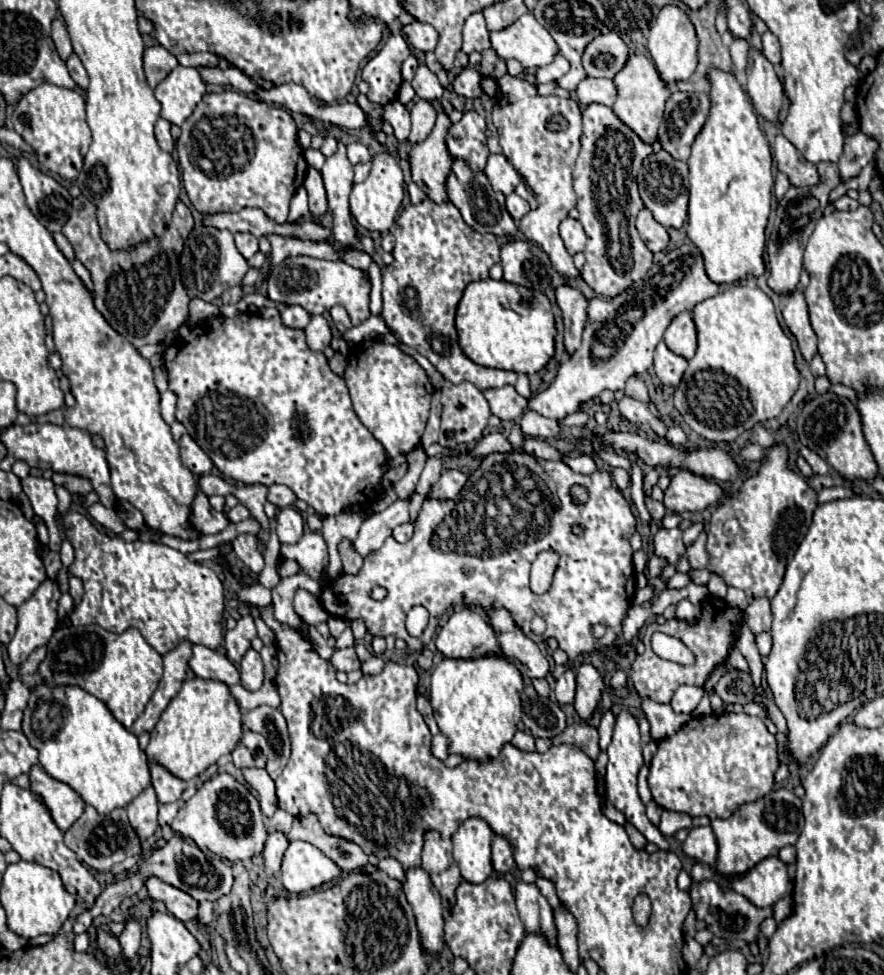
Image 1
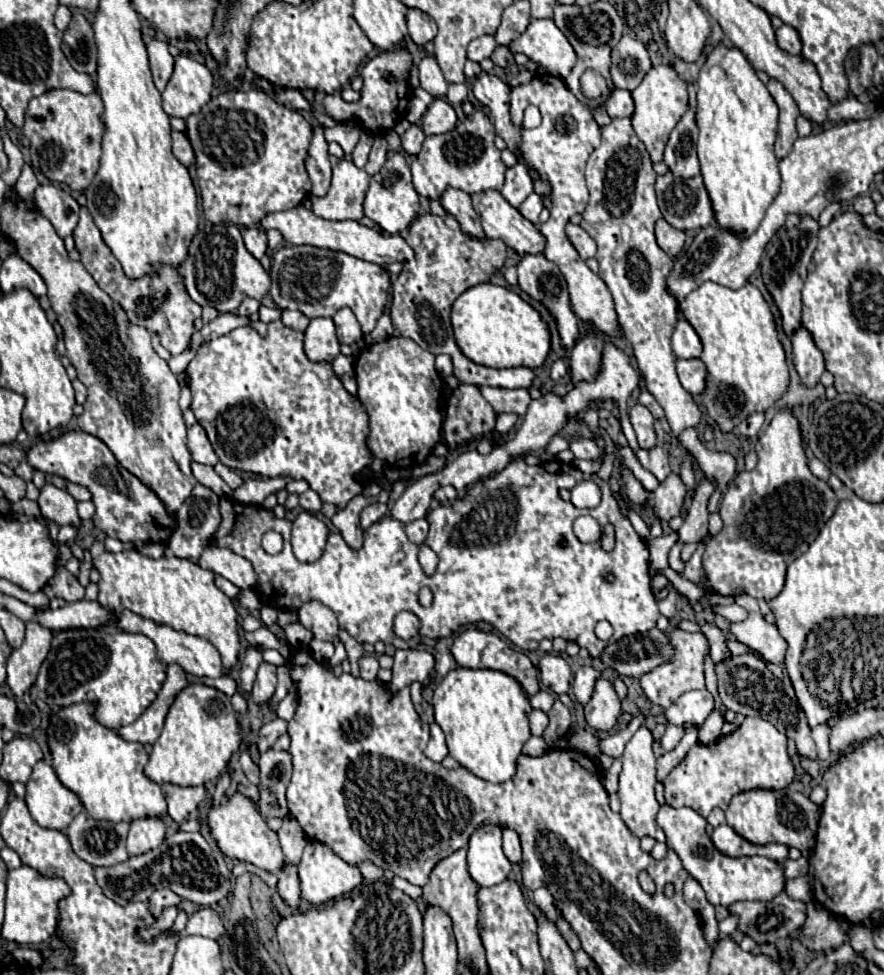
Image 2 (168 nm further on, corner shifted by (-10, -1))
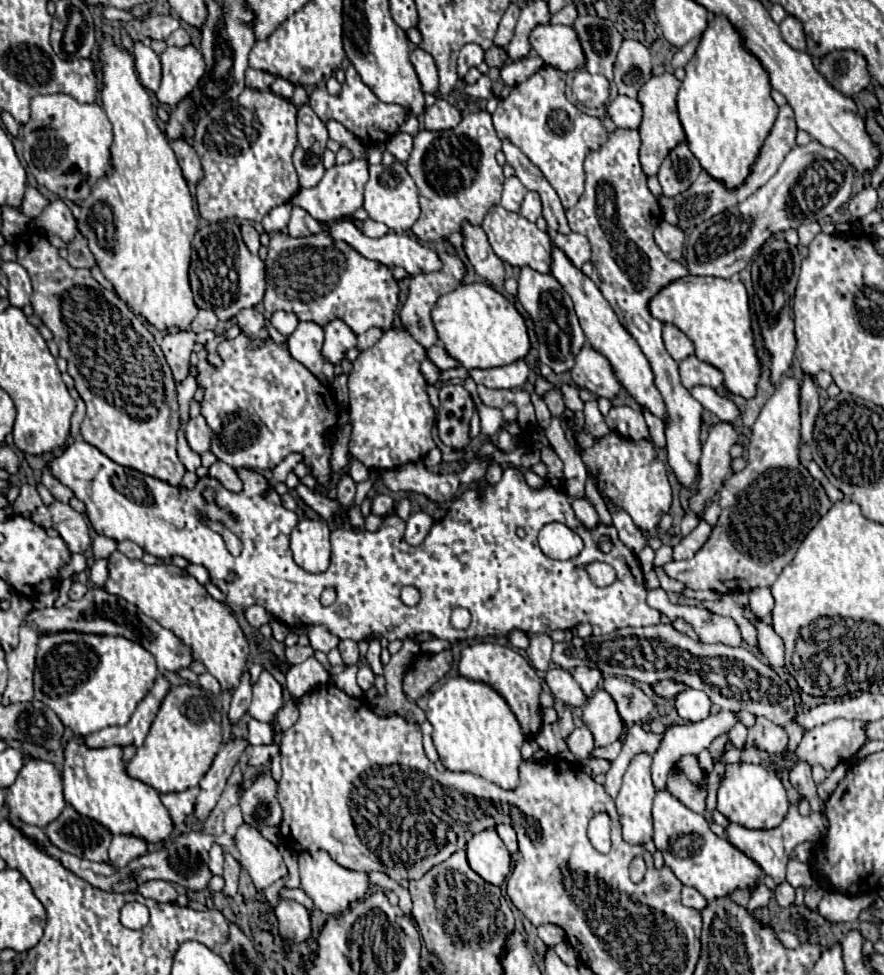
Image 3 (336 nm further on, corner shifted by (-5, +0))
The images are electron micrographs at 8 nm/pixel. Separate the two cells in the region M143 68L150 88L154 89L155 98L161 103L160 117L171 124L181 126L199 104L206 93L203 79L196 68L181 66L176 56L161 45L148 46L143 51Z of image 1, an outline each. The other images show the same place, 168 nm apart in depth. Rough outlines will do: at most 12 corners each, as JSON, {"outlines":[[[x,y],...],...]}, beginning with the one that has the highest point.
{"outlines":[[[161,45],[143,51],[144,73],[156,88],[178,64]],[[178,64],[154,88],[160,117],[181,126],[206,93]]]}

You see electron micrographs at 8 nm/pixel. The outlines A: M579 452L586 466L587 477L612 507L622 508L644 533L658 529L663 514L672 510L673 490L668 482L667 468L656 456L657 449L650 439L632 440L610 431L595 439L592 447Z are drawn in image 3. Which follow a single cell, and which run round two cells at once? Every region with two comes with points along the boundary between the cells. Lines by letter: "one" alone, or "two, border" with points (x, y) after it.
A: one

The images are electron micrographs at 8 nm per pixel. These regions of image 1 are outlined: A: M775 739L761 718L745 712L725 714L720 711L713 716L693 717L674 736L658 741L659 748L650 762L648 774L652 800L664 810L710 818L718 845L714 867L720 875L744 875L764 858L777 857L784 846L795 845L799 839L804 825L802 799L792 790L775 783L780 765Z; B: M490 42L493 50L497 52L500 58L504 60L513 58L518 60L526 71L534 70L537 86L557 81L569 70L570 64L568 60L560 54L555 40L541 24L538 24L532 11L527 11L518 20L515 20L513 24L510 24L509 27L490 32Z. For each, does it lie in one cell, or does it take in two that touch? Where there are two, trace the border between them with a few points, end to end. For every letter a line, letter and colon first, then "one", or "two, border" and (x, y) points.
A: two, border (777, 786), (758, 799), (743, 803), (727, 817), (715, 818), (712, 821)
B: two, border (559, 54), (551, 63), (534, 70)

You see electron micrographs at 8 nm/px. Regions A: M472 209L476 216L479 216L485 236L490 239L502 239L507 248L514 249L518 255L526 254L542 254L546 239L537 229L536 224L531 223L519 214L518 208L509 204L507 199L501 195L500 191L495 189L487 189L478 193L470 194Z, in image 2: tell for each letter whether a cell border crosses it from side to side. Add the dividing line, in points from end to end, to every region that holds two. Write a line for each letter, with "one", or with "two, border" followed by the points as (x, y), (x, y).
A: one

